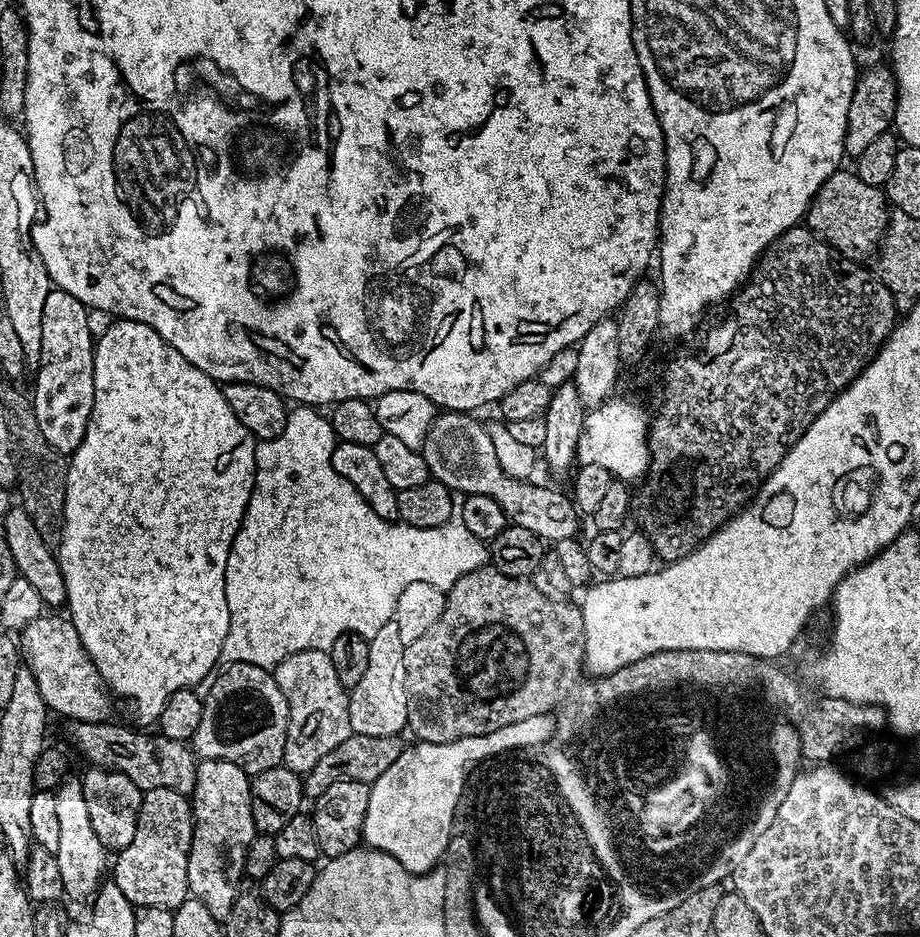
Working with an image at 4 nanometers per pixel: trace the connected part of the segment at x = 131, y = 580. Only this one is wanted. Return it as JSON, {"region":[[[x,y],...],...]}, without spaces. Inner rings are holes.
{"region":[[[119,318],[113,319],[111,323],[112,325],[101,336],[99,333],[98,339],[94,344],[94,410],[92,411],[92,422],[86,426],[86,438],[82,438],[82,446],[78,446],[78,450],[71,453],[70,459],[67,461],[68,481],[66,482],[64,518],[58,533],[58,559],[60,561],[60,569],[62,570],[62,578],[66,582],[66,594],[68,595],[66,612],[71,619],[74,630],[78,630],[78,638],[82,638],[82,646],[86,650],[86,654],[94,662],[94,666],[100,672],[100,676],[105,684],[108,685],[108,690],[113,697],[120,698],[120,696],[125,696],[132,703],[132,708],[136,711],[137,722],[135,721],[135,723],[140,726],[148,726],[144,724],[155,725],[159,721],[162,714],[162,706],[166,706],[166,698],[170,698],[170,694],[174,694],[174,690],[196,688],[200,686],[200,683],[203,685],[213,675],[212,667],[219,660],[222,660],[224,656],[226,634],[232,631],[230,606],[226,606],[226,558],[230,558],[230,546],[238,534],[240,523],[246,514],[246,506],[250,502],[250,494],[254,490],[254,482],[256,481],[256,446],[258,441],[255,436],[250,434],[250,430],[246,430],[246,426],[242,426],[238,422],[238,418],[234,415],[234,410],[230,410],[230,402],[226,402],[223,391],[218,390],[217,381],[200,373],[198,366],[186,362],[186,358],[182,358],[182,354],[178,354],[174,350],[174,346],[167,344],[153,328],[146,326],[142,322],[121,320]]]}

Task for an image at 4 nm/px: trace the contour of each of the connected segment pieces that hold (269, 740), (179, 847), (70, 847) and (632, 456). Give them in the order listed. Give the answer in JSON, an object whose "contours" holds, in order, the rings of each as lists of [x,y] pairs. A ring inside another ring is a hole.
{"contours":[[[[244,658],[229,664],[232,665],[220,677],[217,675],[207,685],[202,723],[190,741],[193,753],[200,760],[234,762],[234,766],[249,774],[281,767],[288,729],[286,694],[282,694],[267,667],[249,664]]],[[[159,788],[158,790],[150,790],[144,793],[142,798],[142,806],[138,814],[138,830],[134,830],[134,842],[130,842],[130,846],[126,846],[115,857],[114,867],[111,869],[111,879],[118,886],[118,890],[122,890],[122,894],[126,894],[126,898],[137,909],[141,908],[170,908],[175,910],[178,906],[182,906],[184,900],[189,899],[190,893],[188,891],[188,859],[190,858],[190,846],[192,845],[192,805],[189,797],[183,796],[180,792],[174,790],[166,790]]],[[[69,778],[55,789],[54,795],[58,802],[58,826],[62,833],[58,838],[58,850],[55,854],[58,858],[58,870],[62,873],[64,895],[69,901],[84,900],[87,896],[88,899],[95,897],[105,879],[110,856],[102,846],[102,842],[98,842],[94,826],[90,826],[90,810],[86,807],[83,783],[79,779]],[[104,867],[106,867],[105,872]]],[[[610,398],[599,408],[593,408],[585,415],[582,434],[576,447],[576,464],[602,466],[617,480],[640,482],[648,470],[648,433],[650,416],[640,404],[632,400]]]]}

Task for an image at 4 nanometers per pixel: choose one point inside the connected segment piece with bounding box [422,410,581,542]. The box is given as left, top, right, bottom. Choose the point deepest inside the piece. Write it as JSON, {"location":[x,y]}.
{"location":[457,450]}

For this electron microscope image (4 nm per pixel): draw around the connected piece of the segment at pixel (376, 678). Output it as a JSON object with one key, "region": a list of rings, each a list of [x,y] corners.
{"region":[[[395,619],[386,622],[378,634],[368,641],[370,646],[370,666],[366,666],[366,675],[358,681],[348,693],[350,726],[355,734],[367,736],[400,736],[408,727],[406,714],[406,686],[404,685],[404,667],[402,654],[405,644],[398,635]]]}

